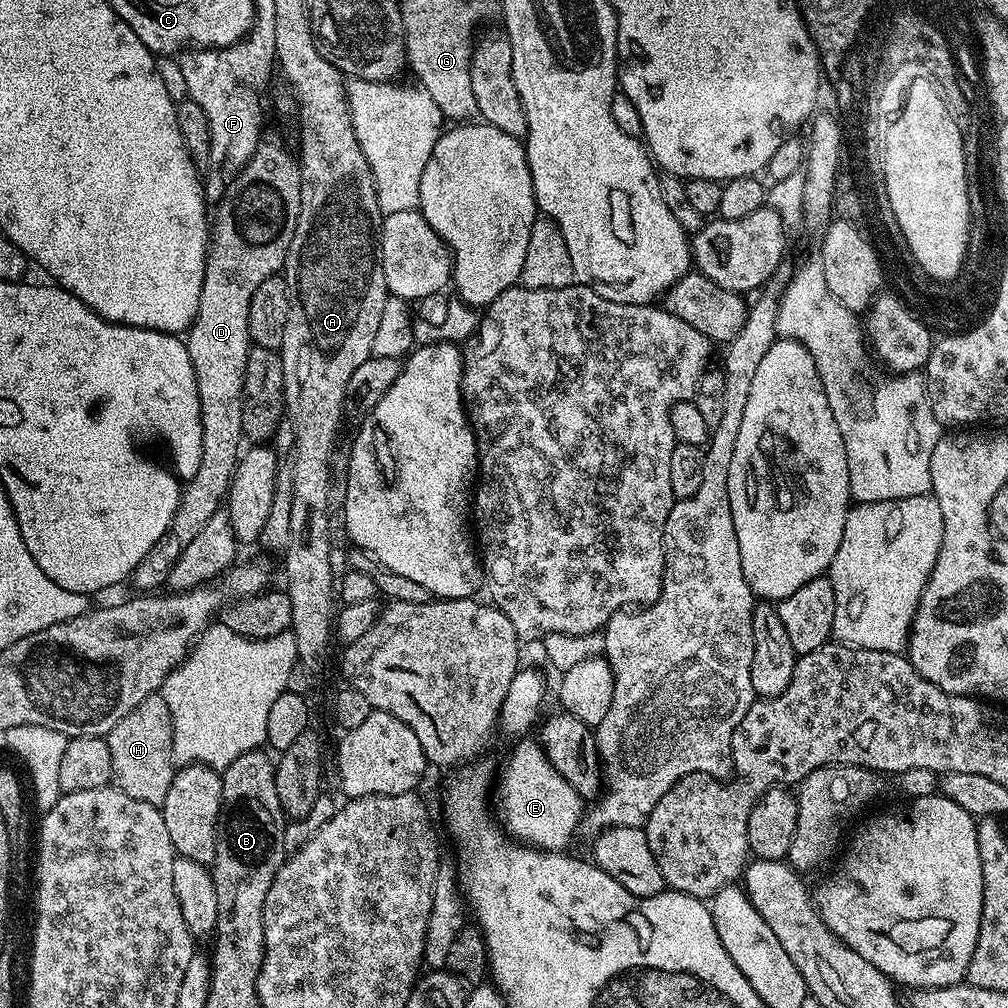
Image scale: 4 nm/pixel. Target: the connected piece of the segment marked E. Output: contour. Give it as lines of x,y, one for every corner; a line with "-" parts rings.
524,738
517,744
520,745
513,750
508,769
498,776
499,819
502,824
504,819
503,827
509,837
546,852
564,852
576,828
578,832
581,827
586,811
585,797
580,796
558,770
554,770
548,755
535,739

